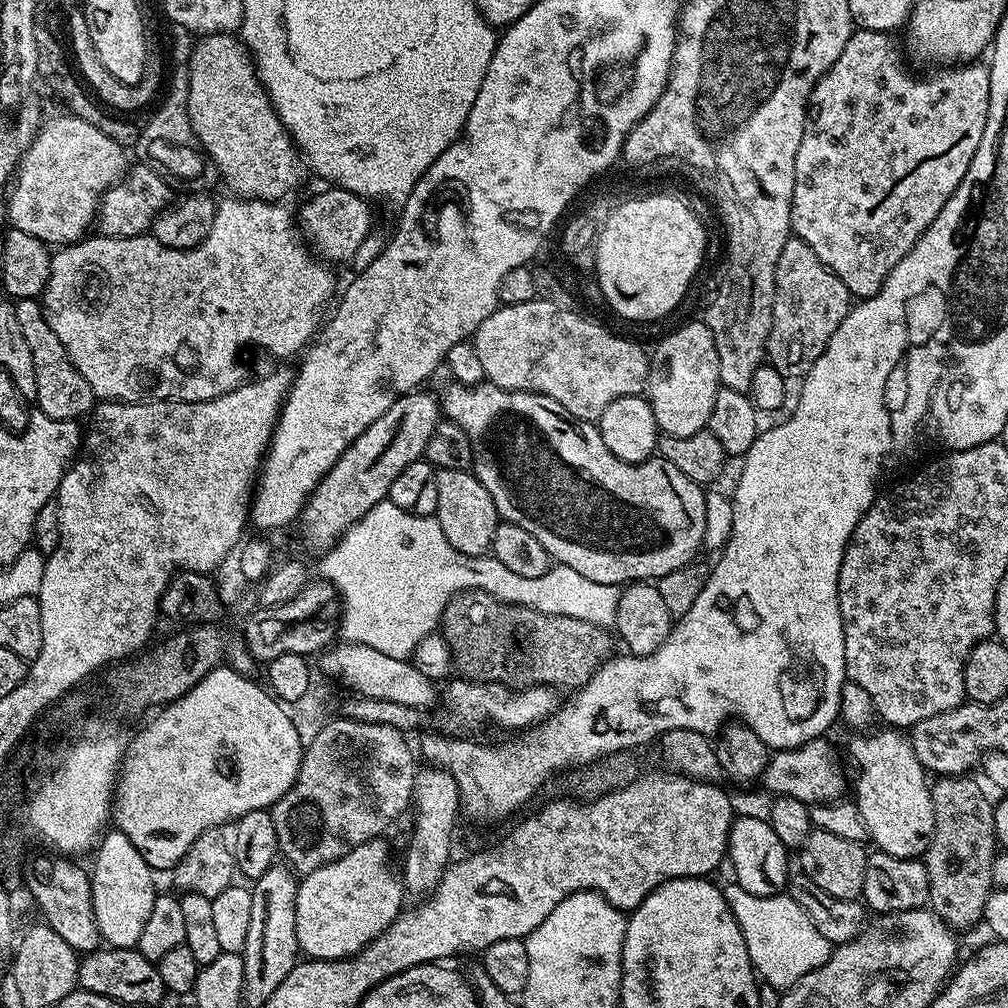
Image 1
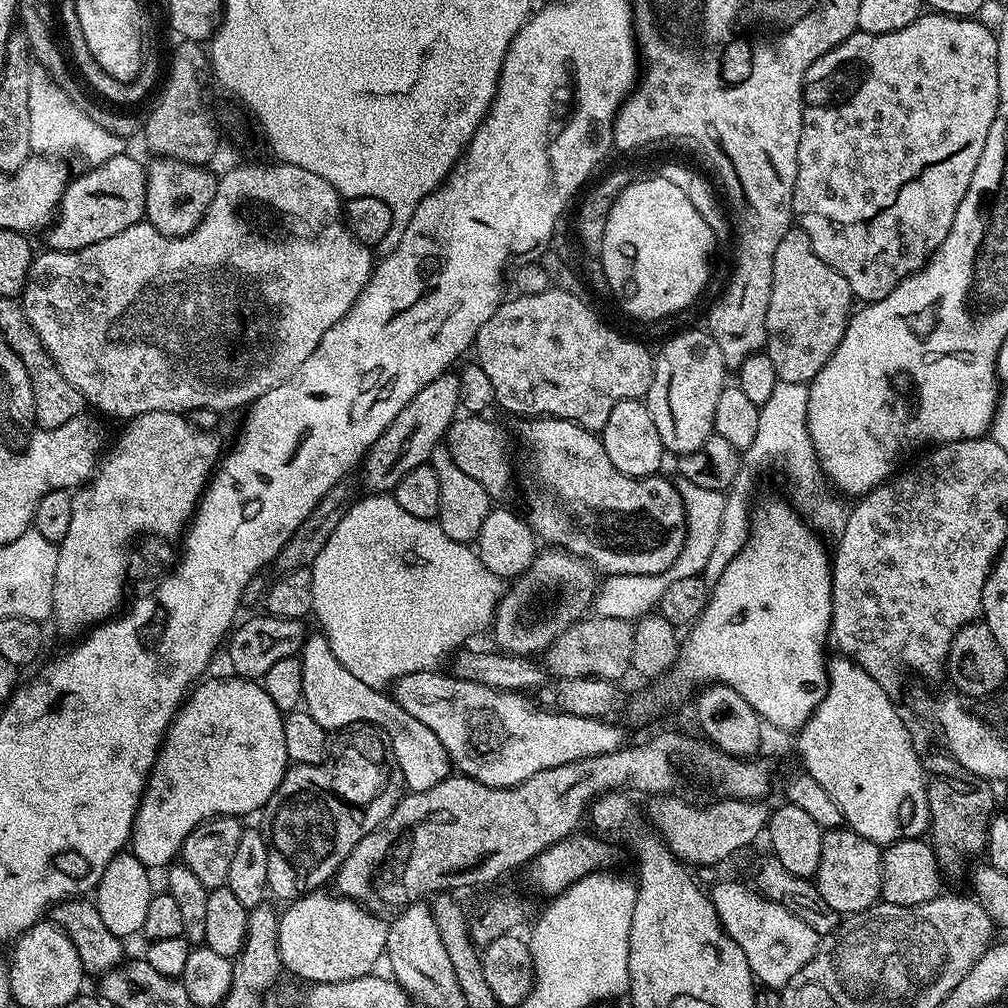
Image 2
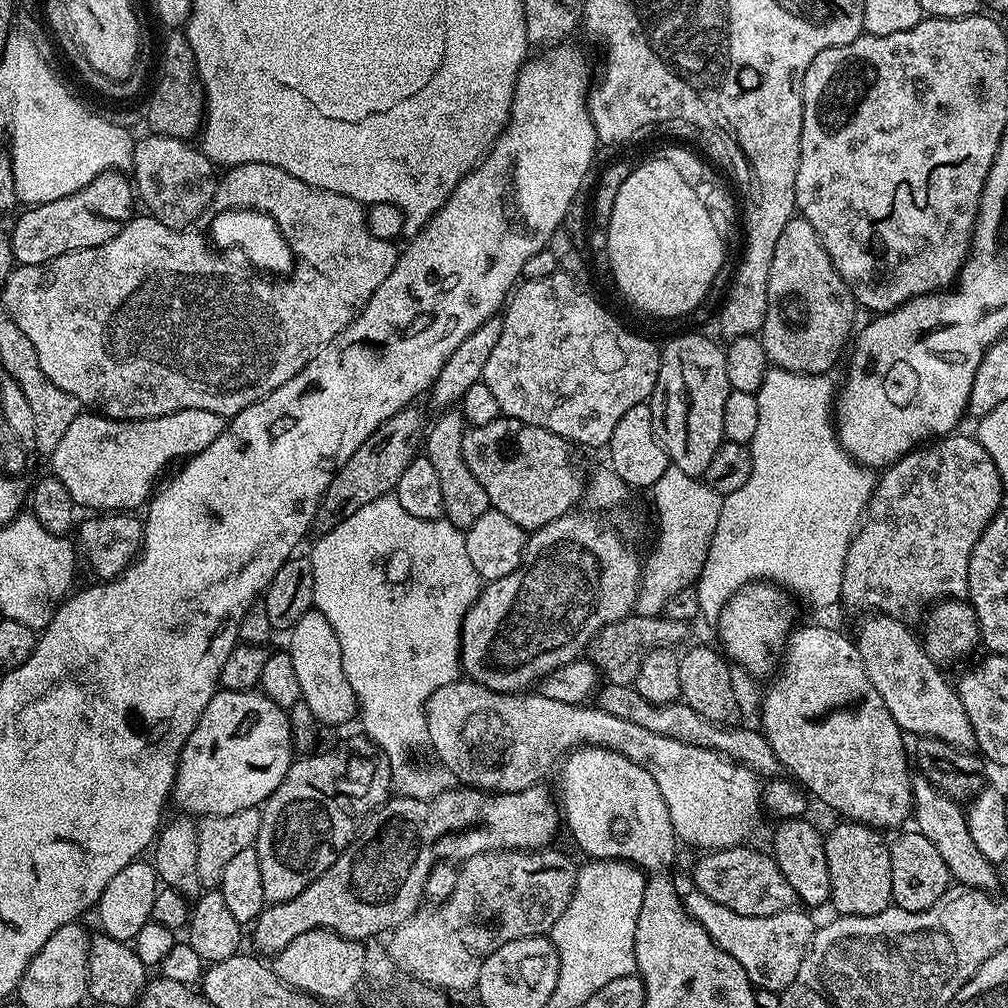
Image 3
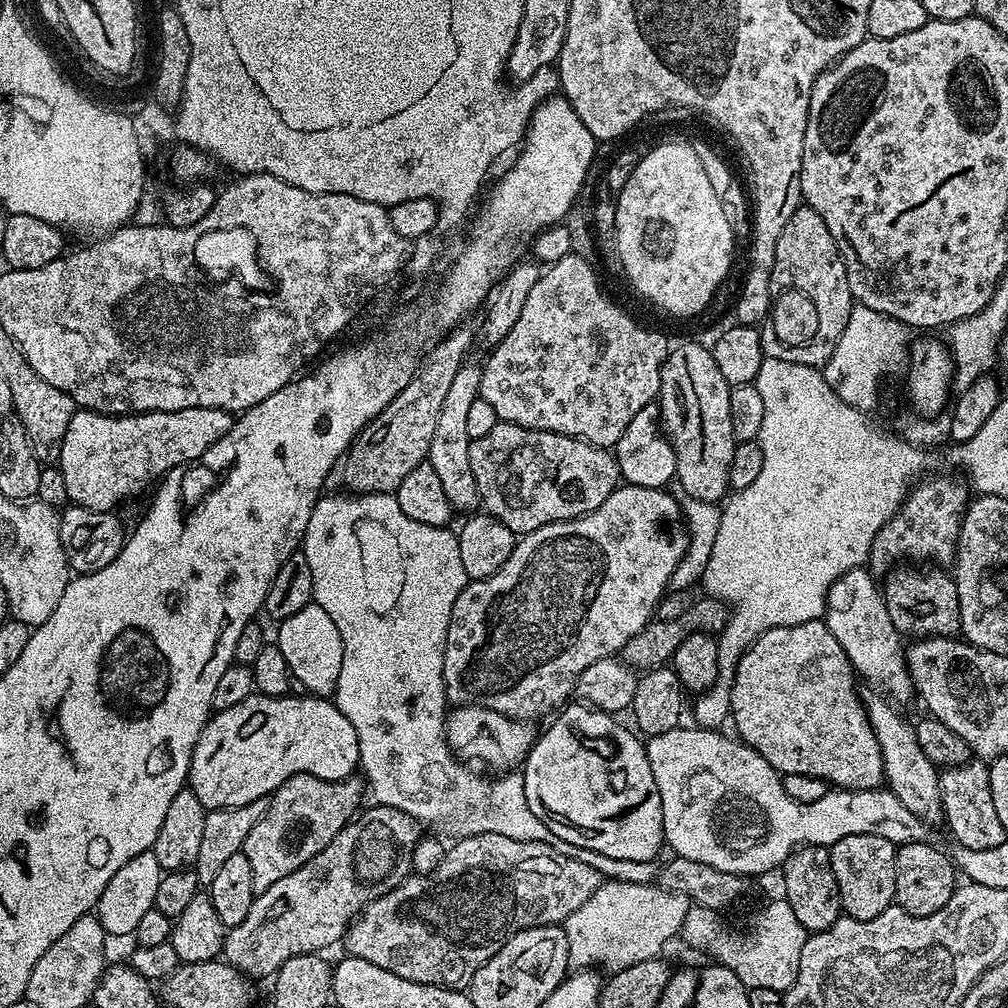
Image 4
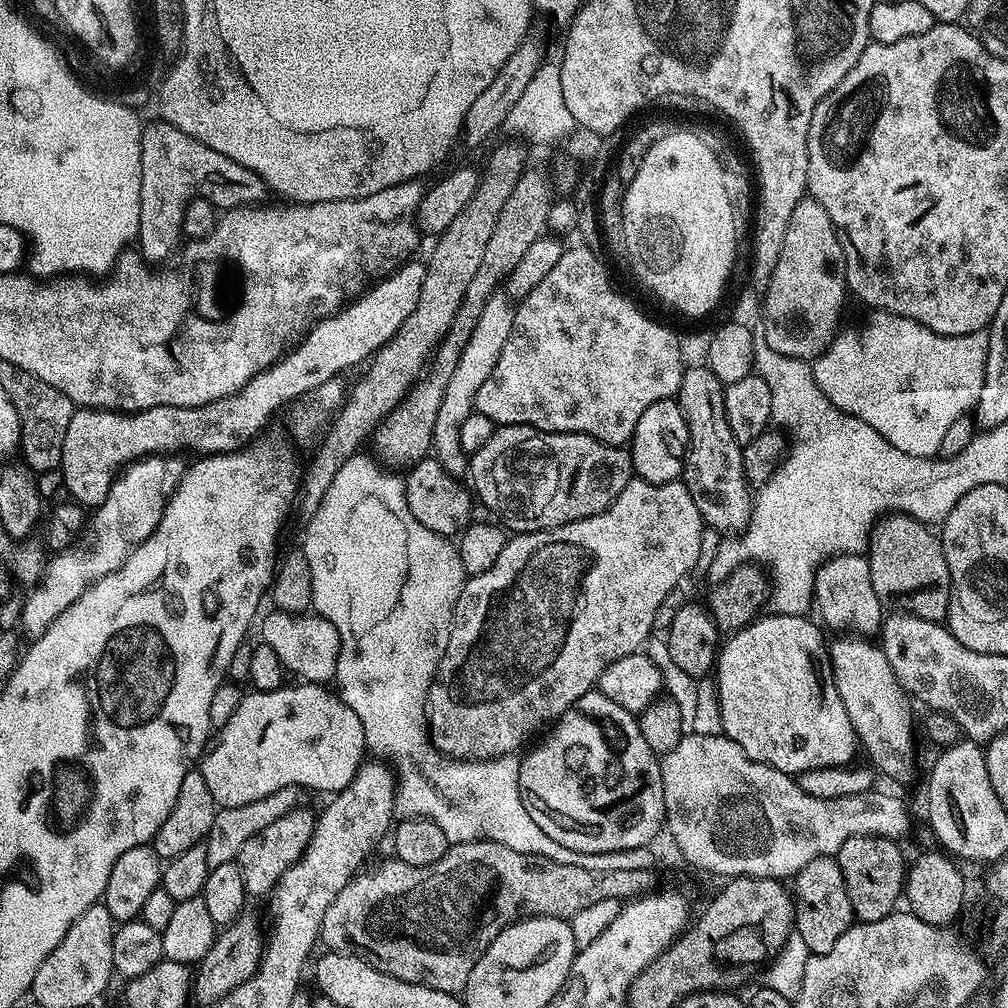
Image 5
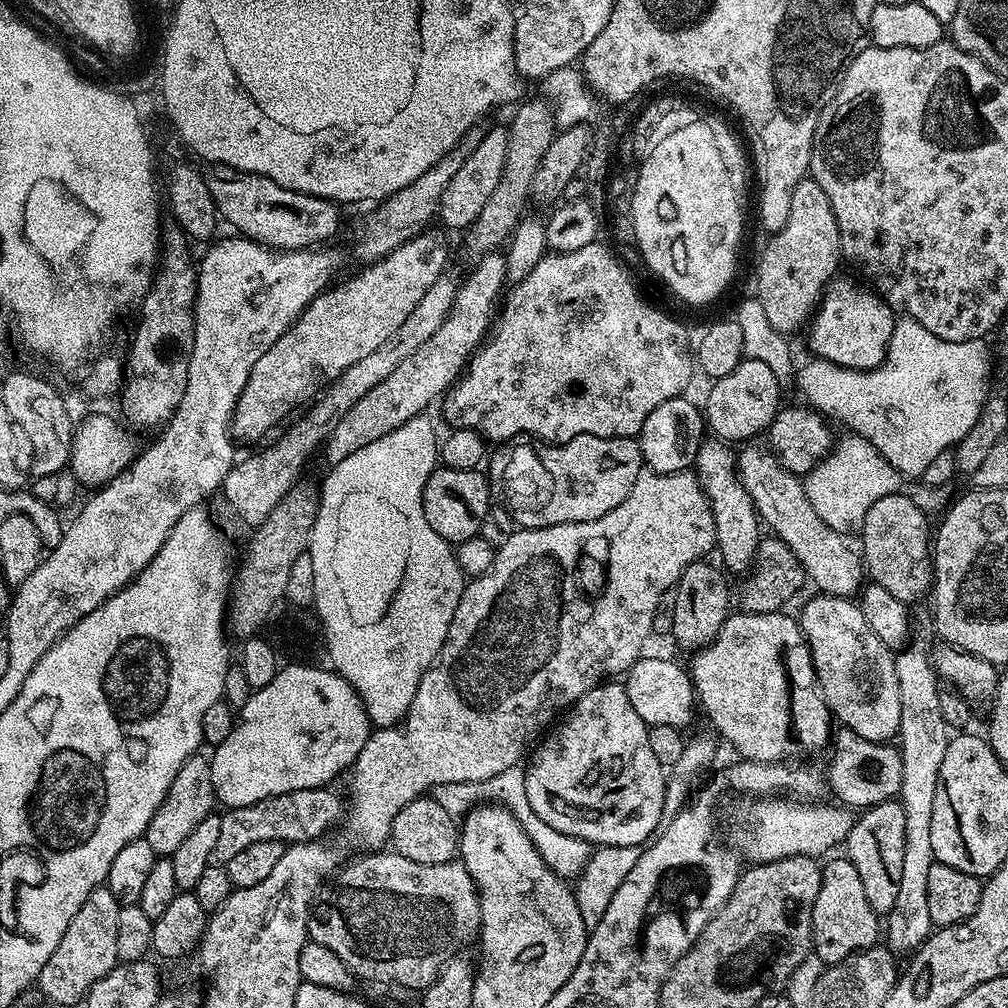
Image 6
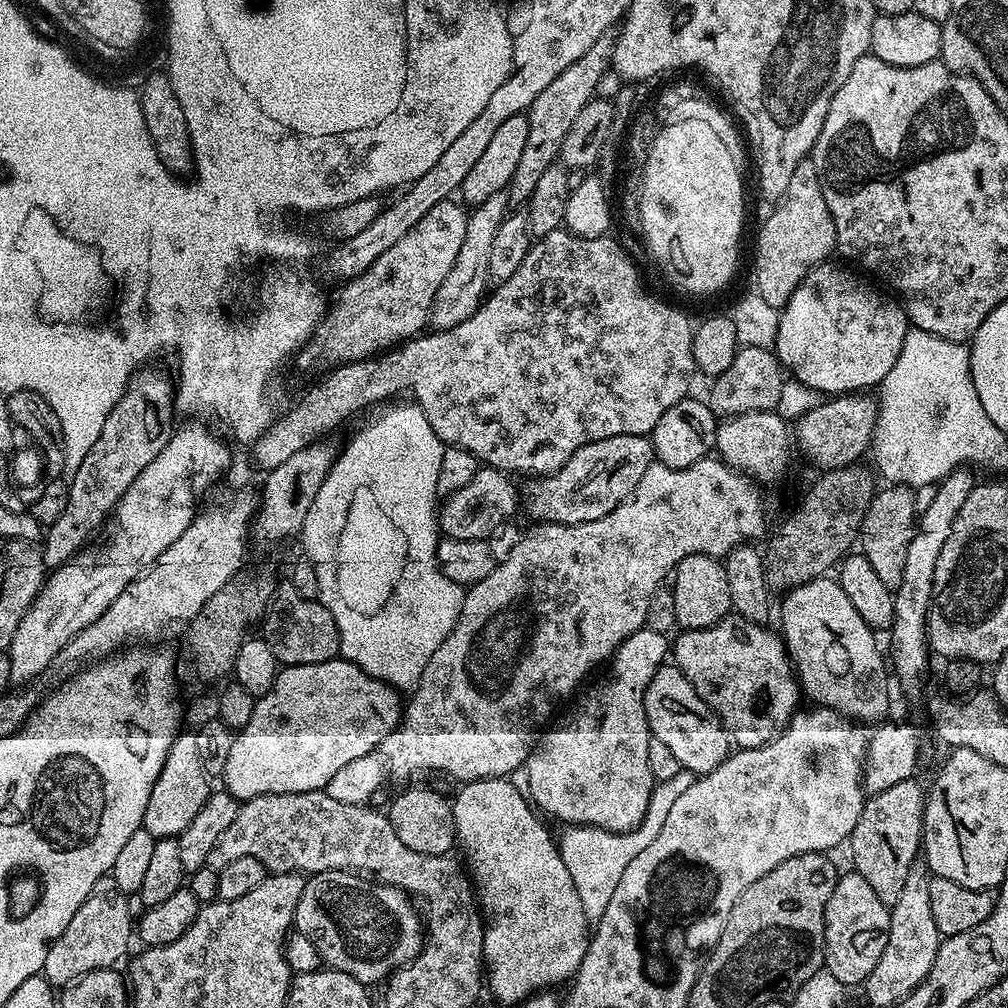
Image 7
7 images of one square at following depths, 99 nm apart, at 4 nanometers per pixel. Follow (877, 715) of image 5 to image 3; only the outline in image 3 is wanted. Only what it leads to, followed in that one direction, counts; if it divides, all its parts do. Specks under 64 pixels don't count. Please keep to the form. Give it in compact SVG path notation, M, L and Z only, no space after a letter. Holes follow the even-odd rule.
M916 778L912 781L912 816L916 820L915 831L930 838L934 850L942 854L942 862L946 862L949 877L956 884L964 884L967 888L995 889L997 865L991 864L982 854L982 850L974 846L965 809L957 801L951 800L928 780Z

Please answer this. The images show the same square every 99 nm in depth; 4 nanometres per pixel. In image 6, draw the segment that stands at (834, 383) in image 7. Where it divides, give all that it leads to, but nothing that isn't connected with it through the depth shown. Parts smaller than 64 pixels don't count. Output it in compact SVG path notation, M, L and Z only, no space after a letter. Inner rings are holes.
M833 279L825 288L814 317L807 325L811 355L830 360L843 368L876 368L886 358L890 334L894 334L898 319L897 313L871 287L840 279Z

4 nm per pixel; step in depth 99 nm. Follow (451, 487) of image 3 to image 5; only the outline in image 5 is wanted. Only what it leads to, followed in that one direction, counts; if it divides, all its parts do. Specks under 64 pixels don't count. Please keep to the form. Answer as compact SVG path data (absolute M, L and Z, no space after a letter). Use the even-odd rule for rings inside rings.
M497 290L490 294L486 306L482 306L482 314L478 317L478 326L474 326L466 346L460 348L458 366L454 366L454 374L450 374L450 382L446 382L446 390L442 394L442 406L438 406L438 419L434 421L434 438L432 452L434 458L446 471L460 478L469 471L470 456L462 450L459 436L462 422L470 418L476 406L476 395L490 374L494 374L494 366L498 366L498 358L510 338L516 317L514 301L507 291Z

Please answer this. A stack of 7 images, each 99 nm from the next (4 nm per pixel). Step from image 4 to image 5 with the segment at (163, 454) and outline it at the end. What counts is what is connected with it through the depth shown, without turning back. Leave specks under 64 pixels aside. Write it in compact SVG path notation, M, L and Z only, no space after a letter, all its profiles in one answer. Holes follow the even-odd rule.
M405 262L383 280L373 283L363 294L345 303L333 316L320 320L307 332L303 340L294 348L288 349L276 363L271 364L262 374L258 374L242 390L221 400L204 404L200 408L182 406L154 406L141 412L117 412L98 408L80 408L73 411L70 426L66 426L66 442L62 442L62 462L59 471L64 473L64 488L71 499L81 506L95 506L103 502L110 486L121 471L145 456L180 454L183 448L200 452L204 456L216 456L219 452L239 452L249 447L252 440L272 420L279 408L287 409L310 390L330 382L330 378L347 373L347 368L367 361L380 351L386 341L410 318L414 306L418 306L418 294L422 294L425 265Z

